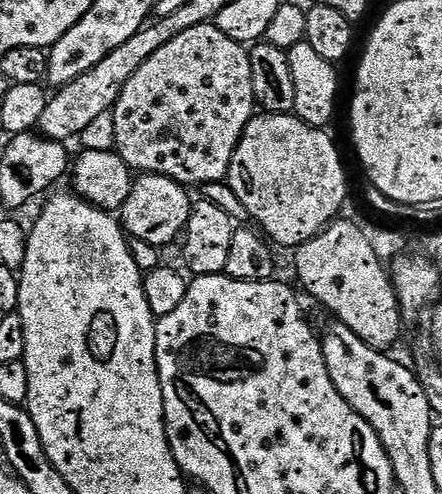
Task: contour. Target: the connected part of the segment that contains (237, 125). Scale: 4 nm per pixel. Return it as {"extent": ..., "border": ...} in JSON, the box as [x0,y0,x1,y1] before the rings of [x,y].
{"extent":[112,25,256,188],"border":[[[216,25],[188,28],[188,32],[180,32],[176,40],[168,40],[164,48],[152,52],[152,56],[136,68],[136,76],[124,84],[124,92],[120,92],[112,113],[116,120],[114,150],[132,171],[163,174],[187,188],[226,182],[230,161],[246,125],[256,117],[249,49],[236,40],[228,40]]]}

